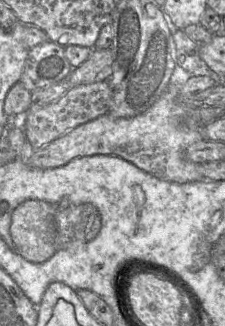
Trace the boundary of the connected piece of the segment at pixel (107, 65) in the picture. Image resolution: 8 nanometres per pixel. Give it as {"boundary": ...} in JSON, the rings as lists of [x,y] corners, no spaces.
{"boundary":[[[92,49],[90,57],[73,68],[66,79],[72,87],[108,80],[112,74],[112,64],[111,49]]]}

